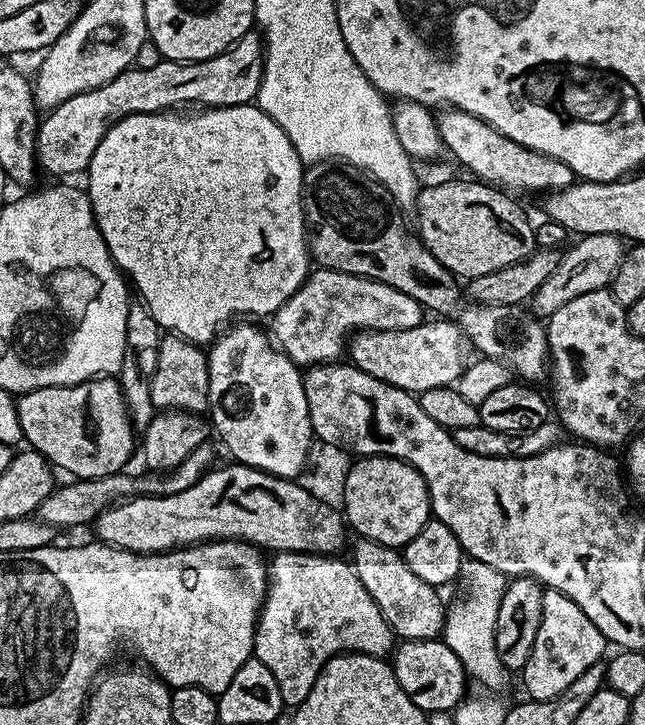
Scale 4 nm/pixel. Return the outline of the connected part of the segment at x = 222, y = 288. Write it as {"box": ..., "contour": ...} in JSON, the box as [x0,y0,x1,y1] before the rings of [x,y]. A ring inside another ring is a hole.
{"box":[86,103,310,346],"contour":[[[255,103],[239,104],[229,108],[206,108],[193,112],[196,112],[193,116],[180,116],[184,114],[176,110],[130,114],[114,126],[110,126],[102,142],[98,142],[94,158],[90,158],[88,163],[86,191],[92,203],[96,225],[110,250],[112,261],[130,281],[135,295],[136,292],[140,295],[137,297],[147,306],[150,314],[154,314],[154,322],[158,322],[158,326],[165,333],[181,336],[191,344],[208,346],[225,325],[237,318],[271,317],[272,313],[277,312],[307,280],[310,253],[304,226],[306,165],[294,150],[290,138],[286,138],[282,126],[278,126],[278,122],[271,120]]]}

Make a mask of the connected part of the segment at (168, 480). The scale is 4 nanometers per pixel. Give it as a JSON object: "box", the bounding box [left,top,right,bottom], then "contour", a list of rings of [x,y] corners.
{"box":[35,442,213,530],"contour":[[[205,442],[190,450],[178,466],[169,468],[163,474],[144,474],[148,476],[128,476],[127,471],[115,472],[109,476],[103,476],[97,480],[73,479],[72,484],[61,483],[52,489],[45,500],[36,507],[35,515],[44,524],[49,524],[54,530],[63,530],[88,526],[95,521],[96,517],[105,508],[122,500],[127,500],[135,495],[138,496],[169,496],[178,494],[190,486],[194,486],[205,472],[213,467],[211,443]]]}

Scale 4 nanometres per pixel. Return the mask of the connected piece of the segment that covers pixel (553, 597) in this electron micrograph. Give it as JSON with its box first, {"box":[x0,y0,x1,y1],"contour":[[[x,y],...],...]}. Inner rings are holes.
{"box":[522,591,606,700],"contour":[[[545,591],[542,598],[542,622],[538,626],[538,638],[534,638],[534,650],[522,669],[524,688],[533,700],[550,700],[581,677],[594,663],[605,659],[606,641],[602,630],[566,598],[566,594]]]}

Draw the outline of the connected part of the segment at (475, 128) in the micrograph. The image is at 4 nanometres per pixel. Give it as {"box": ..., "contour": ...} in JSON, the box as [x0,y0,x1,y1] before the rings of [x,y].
{"box":[438,108,574,194],"contour":[[[448,108],[441,112],[444,113],[439,113],[438,123],[445,149],[450,153],[450,156],[452,152],[453,158],[462,167],[469,168],[473,172],[469,173],[477,181],[493,185],[501,190],[507,190],[512,194],[517,194],[516,192],[540,192],[539,194],[547,194],[557,192],[560,188],[565,188],[574,183],[572,171],[570,166],[566,166],[566,162],[558,162],[558,158],[550,158],[546,154],[538,154],[538,150],[530,150],[526,146],[506,138],[498,130],[491,128],[485,120],[480,120],[474,114],[464,112],[461,108]]]}

